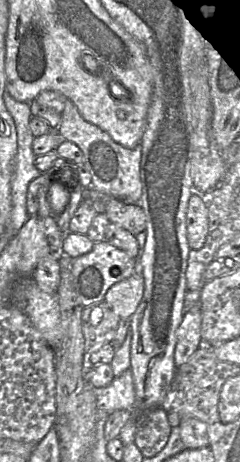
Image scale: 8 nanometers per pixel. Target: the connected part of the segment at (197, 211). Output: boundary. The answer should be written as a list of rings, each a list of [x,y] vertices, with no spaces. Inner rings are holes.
[[[193,193],[186,213],[187,240],[191,250],[201,249],[208,234],[207,196]]]

